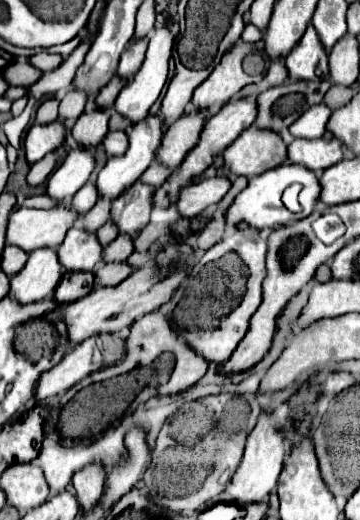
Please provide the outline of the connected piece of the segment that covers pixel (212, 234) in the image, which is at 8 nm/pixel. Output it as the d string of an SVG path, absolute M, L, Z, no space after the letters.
M239 176L234 180L231 189L216 205L214 214L199 235L197 234L187 238L186 242L192 248L208 250L221 241L226 225L225 213L237 194L247 186L247 183L248 179L244 176Z

